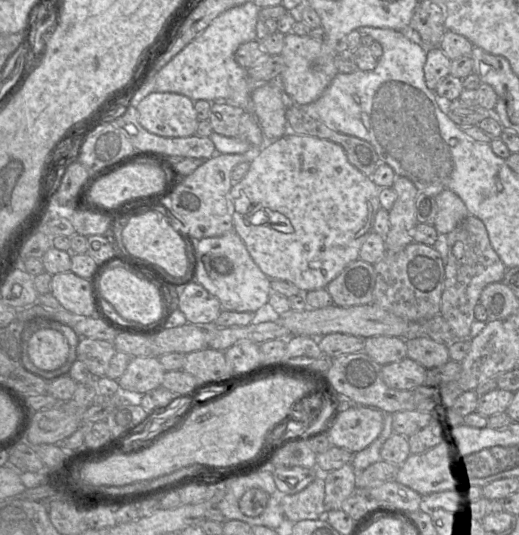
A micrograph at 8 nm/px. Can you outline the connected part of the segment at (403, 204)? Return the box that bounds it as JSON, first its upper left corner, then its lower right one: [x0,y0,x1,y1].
[385,176,419,251]

